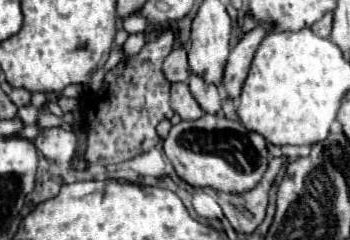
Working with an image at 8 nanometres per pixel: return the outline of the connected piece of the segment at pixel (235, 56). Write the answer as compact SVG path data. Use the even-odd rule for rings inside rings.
M258 25L254 31L246 33L240 43L230 51L226 69L224 69L224 79L222 79L222 89L226 93L228 99L238 99L244 79L248 75L252 57L260 45L260 41L264 39L264 35L270 33L268 25Z

